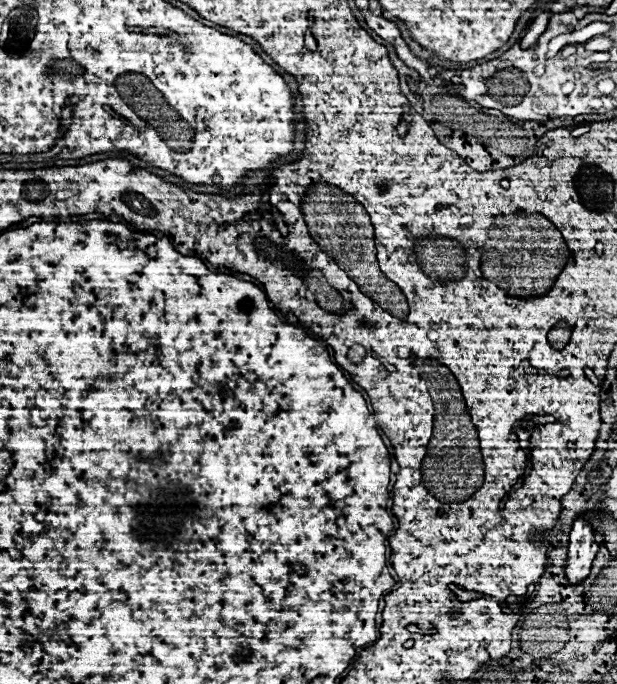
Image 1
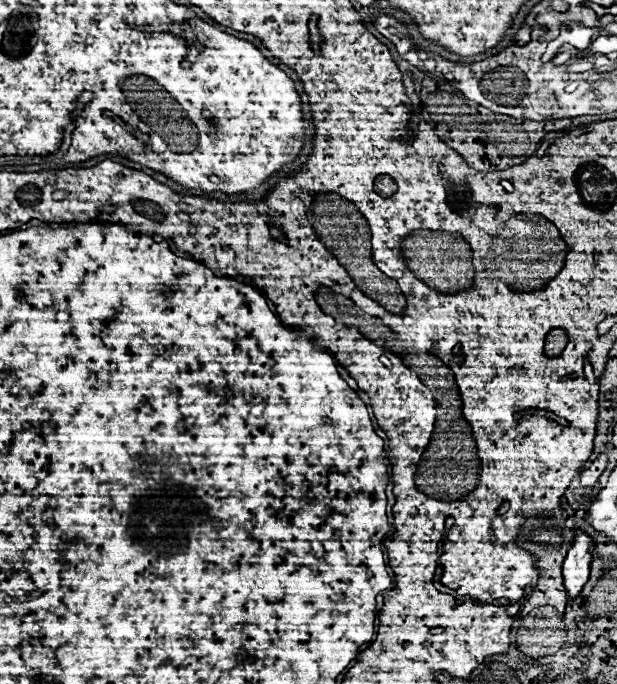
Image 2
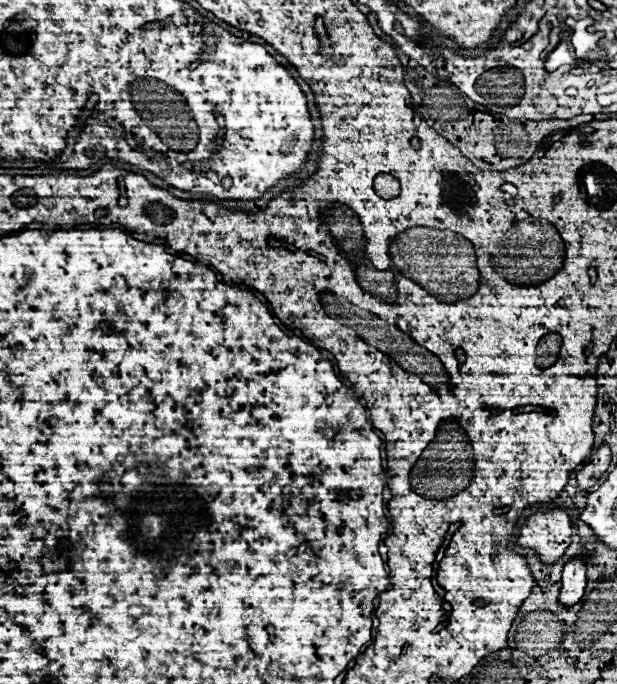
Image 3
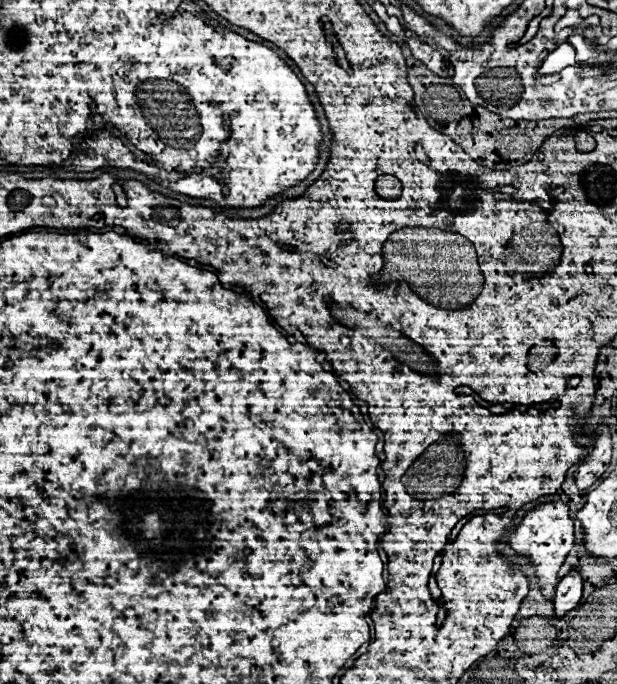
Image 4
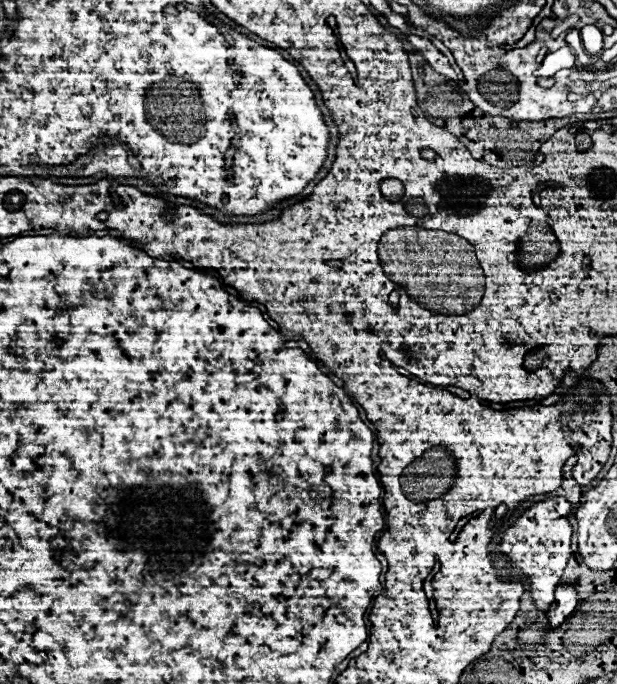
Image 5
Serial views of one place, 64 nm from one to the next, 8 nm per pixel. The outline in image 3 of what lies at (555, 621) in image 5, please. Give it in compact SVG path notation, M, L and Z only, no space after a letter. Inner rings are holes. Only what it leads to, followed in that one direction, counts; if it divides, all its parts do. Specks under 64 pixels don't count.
M584 554L568 560L562 570L562 590L560 590L560 602L564 606L574 606L580 602L586 586L586 562Z

